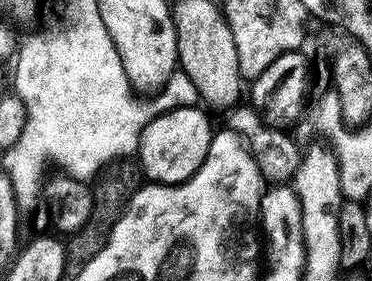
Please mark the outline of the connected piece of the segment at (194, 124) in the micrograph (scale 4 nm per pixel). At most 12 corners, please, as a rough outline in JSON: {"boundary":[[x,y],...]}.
{"boundary":[[203,107],[171,108],[142,130],[153,184],[195,174],[214,135]]}

